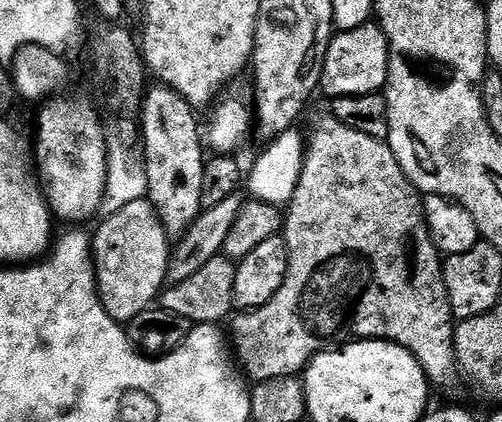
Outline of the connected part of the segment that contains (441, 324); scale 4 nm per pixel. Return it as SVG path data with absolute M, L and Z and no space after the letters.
M336 115L321 116L313 124L314 136L307 140L307 153L305 166L302 169L302 176L294 192L293 199L287 205L287 217L284 219L283 241L287 249L287 271L285 280L281 284L280 290L273 293L271 302L267 302L261 308L245 310L240 313L241 317L237 321L234 319L233 336L231 332L231 344L235 349L236 359L243 369L246 377L254 381L274 380L284 376L295 376L304 373L308 368L310 360L318 352L326 351L327 346L337 346L342 342L352 342L359 340L388 340L394 344L401 344L414 356L430 381L449 380L453 375L458 375L459 363L457 360L457 350L455 347L455 315L451 302L445 304L445 296L437 296L437 288L445 285L445 273L443 271L443 260L439 255L432 239L417 240L413 244L413 239L417 236L417 231L423 228L425 220L425 206L422 193L409 181L403 166L398 162L393 149L389 147L385 140L377 140L371 134L360 132L352 124L338 120Z

